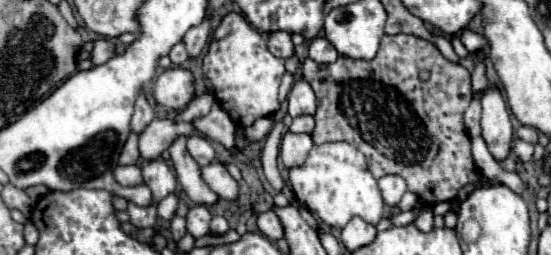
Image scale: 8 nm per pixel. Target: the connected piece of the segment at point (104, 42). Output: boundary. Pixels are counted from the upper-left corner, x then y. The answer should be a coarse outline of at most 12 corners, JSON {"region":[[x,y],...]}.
{"region":[[101,38],[95,42],[91,62],[105,64],[115,56],[115,44]]}

